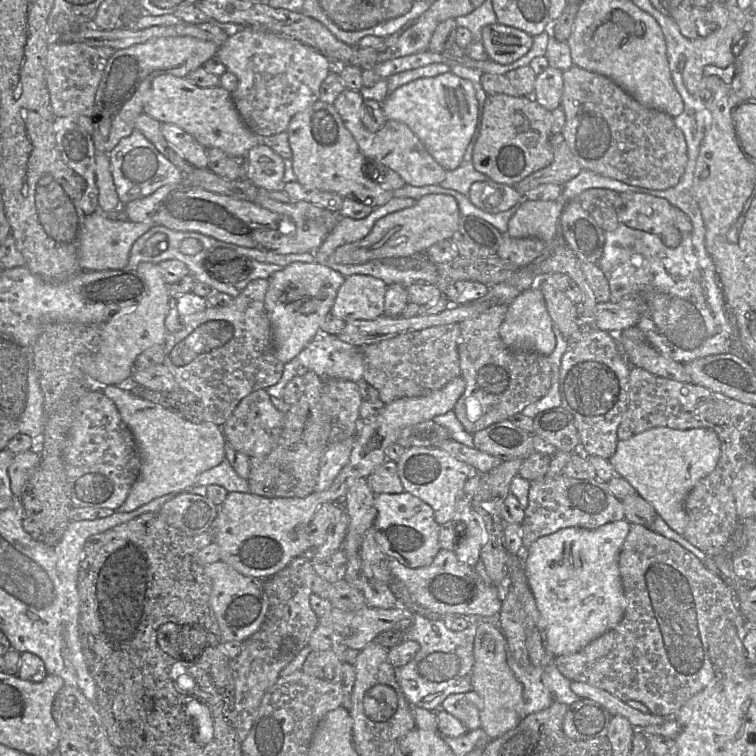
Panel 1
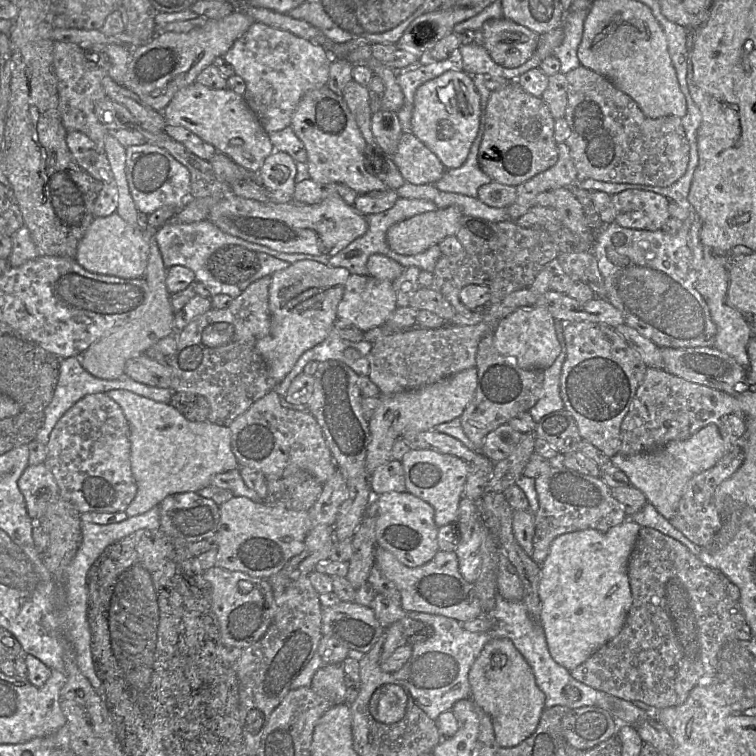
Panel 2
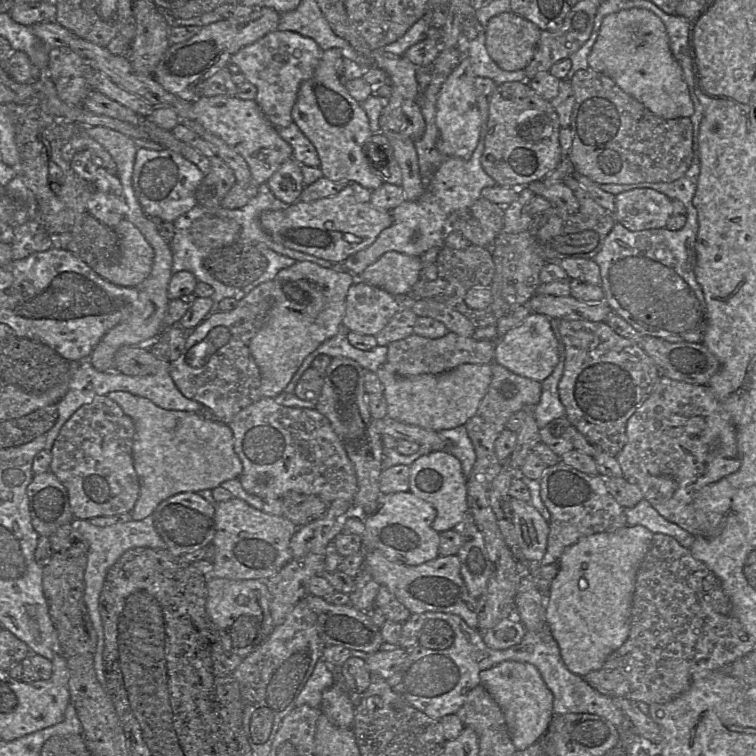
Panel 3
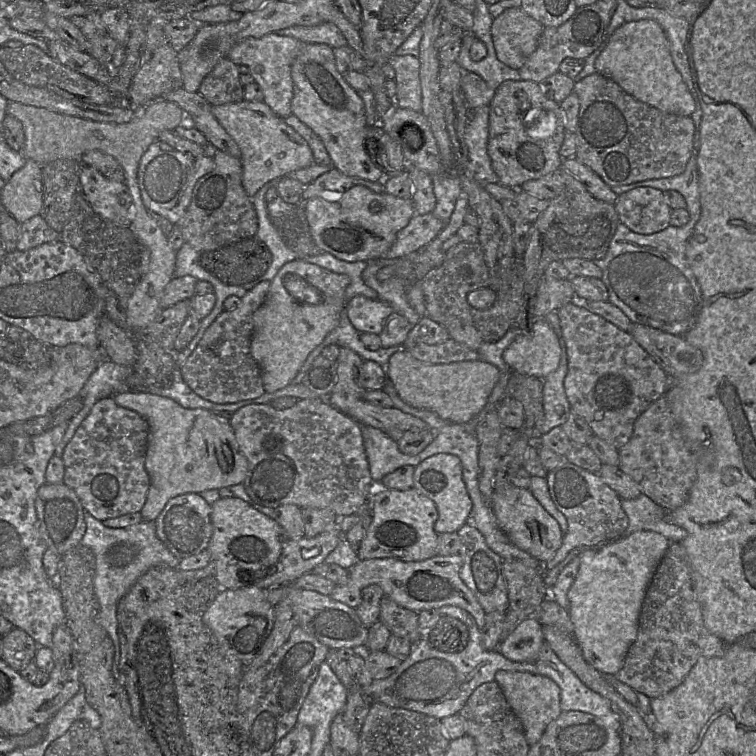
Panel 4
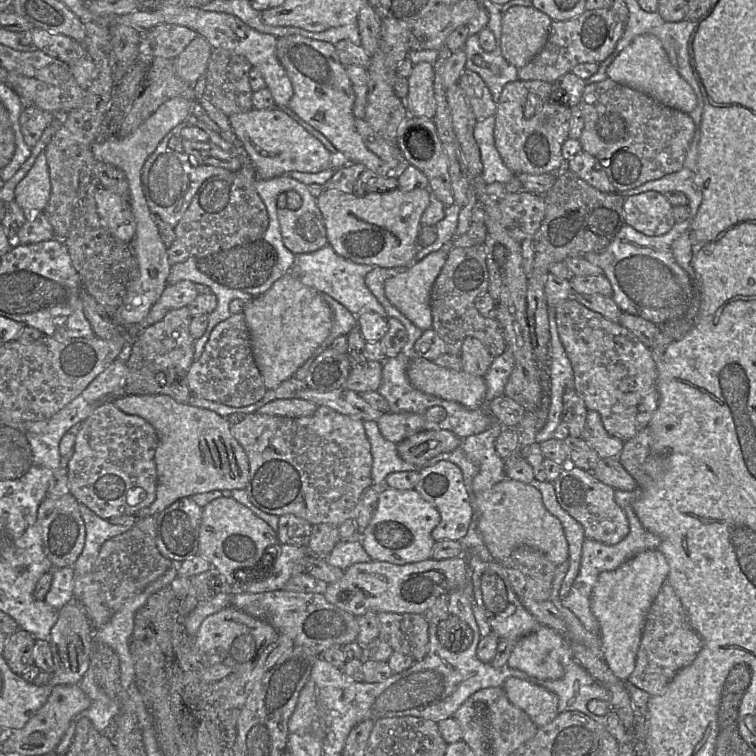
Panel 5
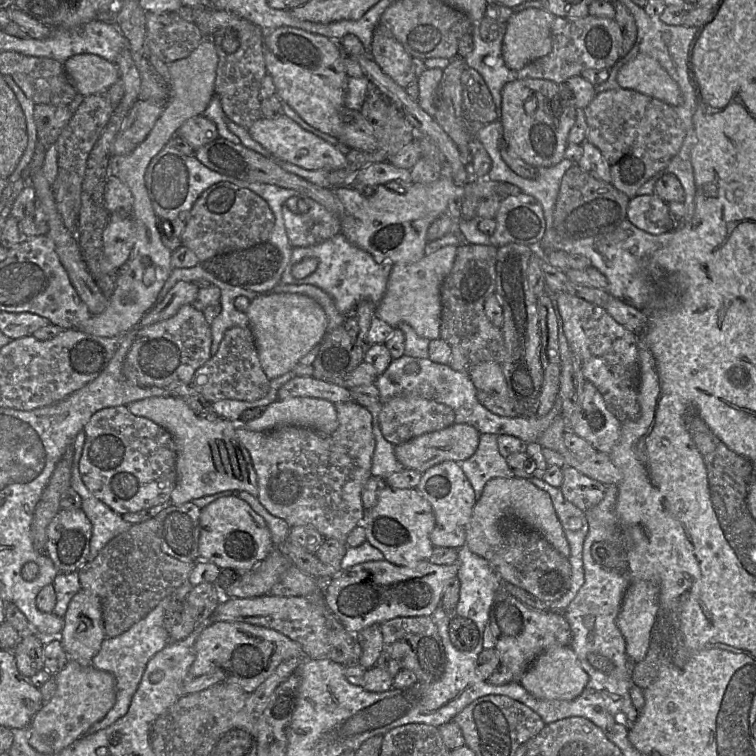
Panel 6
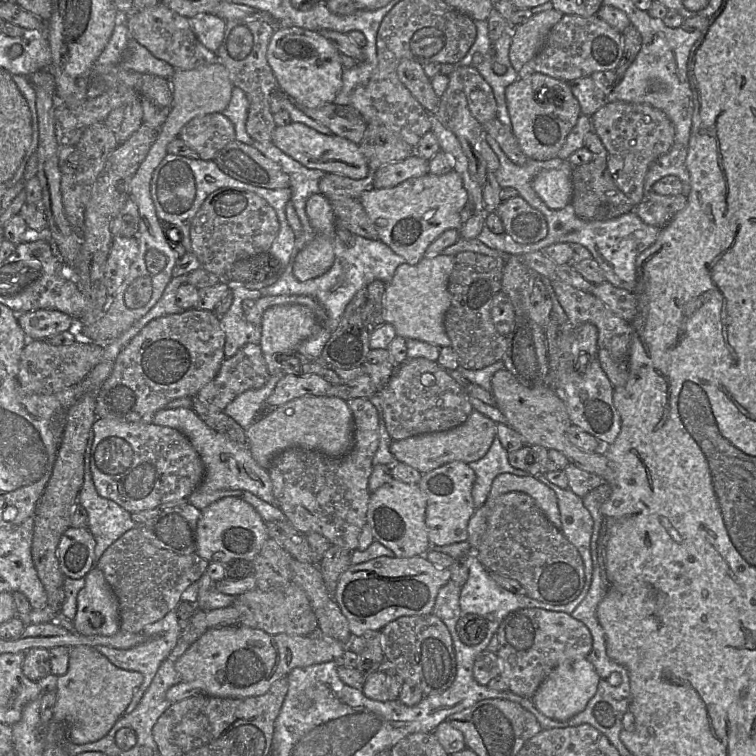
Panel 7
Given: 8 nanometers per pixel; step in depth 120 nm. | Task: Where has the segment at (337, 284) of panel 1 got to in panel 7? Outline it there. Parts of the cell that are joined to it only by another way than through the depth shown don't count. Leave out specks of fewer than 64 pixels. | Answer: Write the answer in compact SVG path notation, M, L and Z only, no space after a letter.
M278 304L264 312L259 346L269 376L281 371L278 356L298 352L298 346L314 334L315 326L314 313L301 304Z

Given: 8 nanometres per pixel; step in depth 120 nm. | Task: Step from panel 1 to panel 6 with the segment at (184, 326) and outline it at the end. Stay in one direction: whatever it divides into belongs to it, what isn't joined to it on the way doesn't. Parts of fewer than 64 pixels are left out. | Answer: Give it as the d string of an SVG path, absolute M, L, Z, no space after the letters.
M232 327L224 333L216 354L196 370L190 385L210 403L221 400L252 402L267 395L269 382L261 368L250 328Z

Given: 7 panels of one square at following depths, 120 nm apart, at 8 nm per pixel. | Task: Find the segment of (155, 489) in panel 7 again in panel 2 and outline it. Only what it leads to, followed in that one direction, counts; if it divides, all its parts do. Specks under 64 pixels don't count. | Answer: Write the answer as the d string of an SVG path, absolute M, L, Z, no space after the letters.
M105 393L78 400L57 421L46 444L44 464L51 471L62 497L80 513L125 512L136 495L130 467L130 430L116 402Z

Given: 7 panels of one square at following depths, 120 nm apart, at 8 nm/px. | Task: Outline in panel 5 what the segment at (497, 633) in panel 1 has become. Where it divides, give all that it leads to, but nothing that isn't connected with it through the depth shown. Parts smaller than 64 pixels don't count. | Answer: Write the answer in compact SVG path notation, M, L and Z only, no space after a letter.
M509 677L502 689L509 701L524 711L539 728L553 721L559 714L558 696L542 686Z

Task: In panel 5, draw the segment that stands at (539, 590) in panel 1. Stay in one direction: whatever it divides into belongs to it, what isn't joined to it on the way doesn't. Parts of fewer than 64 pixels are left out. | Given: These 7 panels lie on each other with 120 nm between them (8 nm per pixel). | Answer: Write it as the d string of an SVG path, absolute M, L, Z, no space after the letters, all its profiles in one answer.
M654 549L640 552L619 568L598 576L591 594L591 610L600 625L602 658L621 681L626 682L635 668L646 616L668 573L665 556Z

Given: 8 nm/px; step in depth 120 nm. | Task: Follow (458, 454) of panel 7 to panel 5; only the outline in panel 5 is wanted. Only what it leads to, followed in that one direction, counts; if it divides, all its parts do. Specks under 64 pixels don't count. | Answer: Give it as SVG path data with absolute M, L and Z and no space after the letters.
M424 430L397 445L399 456L406 462L423 465L435 456L461 447L462 439L448 430Z

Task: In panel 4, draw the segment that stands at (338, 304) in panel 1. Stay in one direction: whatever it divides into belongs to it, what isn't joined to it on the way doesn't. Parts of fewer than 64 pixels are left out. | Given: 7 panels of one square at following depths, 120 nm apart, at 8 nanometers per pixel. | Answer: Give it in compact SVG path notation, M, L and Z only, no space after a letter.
M355 296L346 304L348 318L360 333L380 335L386 319L394 311L380 299Z

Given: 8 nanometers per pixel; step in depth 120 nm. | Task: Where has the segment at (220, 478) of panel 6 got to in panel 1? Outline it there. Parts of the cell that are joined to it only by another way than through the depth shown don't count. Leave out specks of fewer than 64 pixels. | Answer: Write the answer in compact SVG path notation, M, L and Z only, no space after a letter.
M116 385L103 387L131 431L140 458L140 471L125 502L115 511L131 512L167 494L189 492L197 477L225 459L226 439L222 427L213 423L195 424L151 401Z

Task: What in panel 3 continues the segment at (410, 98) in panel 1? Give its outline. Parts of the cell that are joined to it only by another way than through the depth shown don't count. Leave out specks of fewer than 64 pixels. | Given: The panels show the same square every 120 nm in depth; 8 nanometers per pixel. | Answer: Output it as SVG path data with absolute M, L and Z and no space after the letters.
M462 57L457 67L442 84L436 101L436 125L438 139L436 147L445 157L470 159L480 137L480 112L475 96L474 80L470 58Z

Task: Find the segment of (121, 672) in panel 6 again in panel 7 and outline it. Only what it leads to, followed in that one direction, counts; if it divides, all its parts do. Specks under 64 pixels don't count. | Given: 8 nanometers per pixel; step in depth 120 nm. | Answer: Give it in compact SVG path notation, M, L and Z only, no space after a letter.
M173 610L159 621L145 626L142 633L148 638L148 640L130 649L116 649L101 645L94 647L96 651L106 657L118 668L139 672L143 676L143 681L134 692L132 700L127 706L124 715L131 713L137 707L145 691L151 685L161 663L169 657L170 653L175 648L178 639L181 638L181 628L175 611Z

